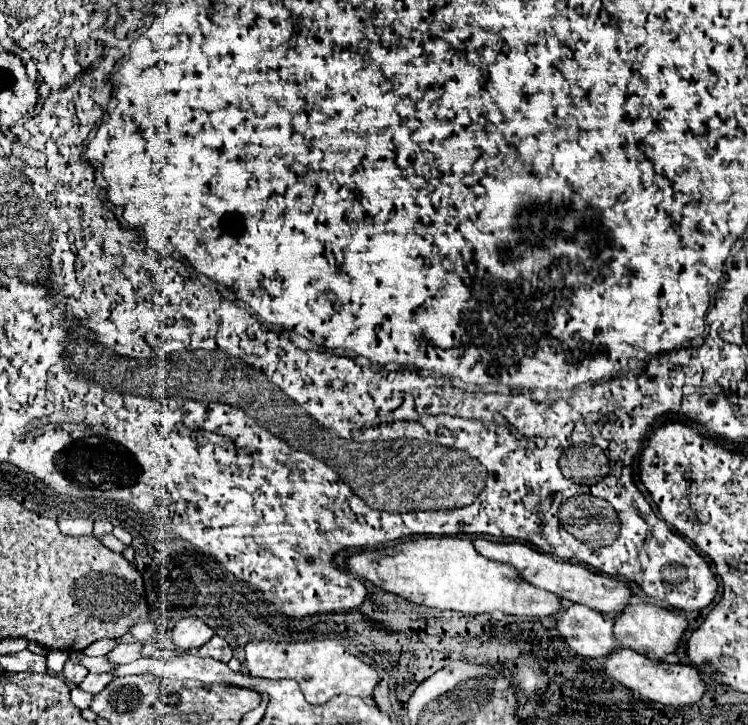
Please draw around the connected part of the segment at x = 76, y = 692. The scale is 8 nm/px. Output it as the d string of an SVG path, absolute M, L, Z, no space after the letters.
M72 687L70 695L72 695L72 703L74 703L78 709L86 709L86 707L90 705L90 701L92 701L92 695L90 695L90 693L84 693L84 691L78 689L78 687Z

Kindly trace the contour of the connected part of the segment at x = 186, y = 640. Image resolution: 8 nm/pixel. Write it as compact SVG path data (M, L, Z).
M198 617L180 619L172 629L172 643L180 649L186 649L186 651L202 647L212 637L214 637L214 631Z

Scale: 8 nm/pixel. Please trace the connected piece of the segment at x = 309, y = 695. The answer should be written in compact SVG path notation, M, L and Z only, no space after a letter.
M322 639L308 643L274 643L274 641L250 641L245 646L245 658L250 675L264 679L296 679L310 705L324 705L334 695L356 695L370 699L376 687L378 673L358 659L350 649L338 641Z

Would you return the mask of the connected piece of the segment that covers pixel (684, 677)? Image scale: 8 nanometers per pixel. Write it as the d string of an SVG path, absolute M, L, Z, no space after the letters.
M616 649L604 661L604 673L616 679L620 685L638 691L640 695L664 703L664 705L688 705L700 701L704 695L704 681L700 679L698 671L690 665L682 663L666 663L666 661L652 661L646 655L636 653L634 649Z

